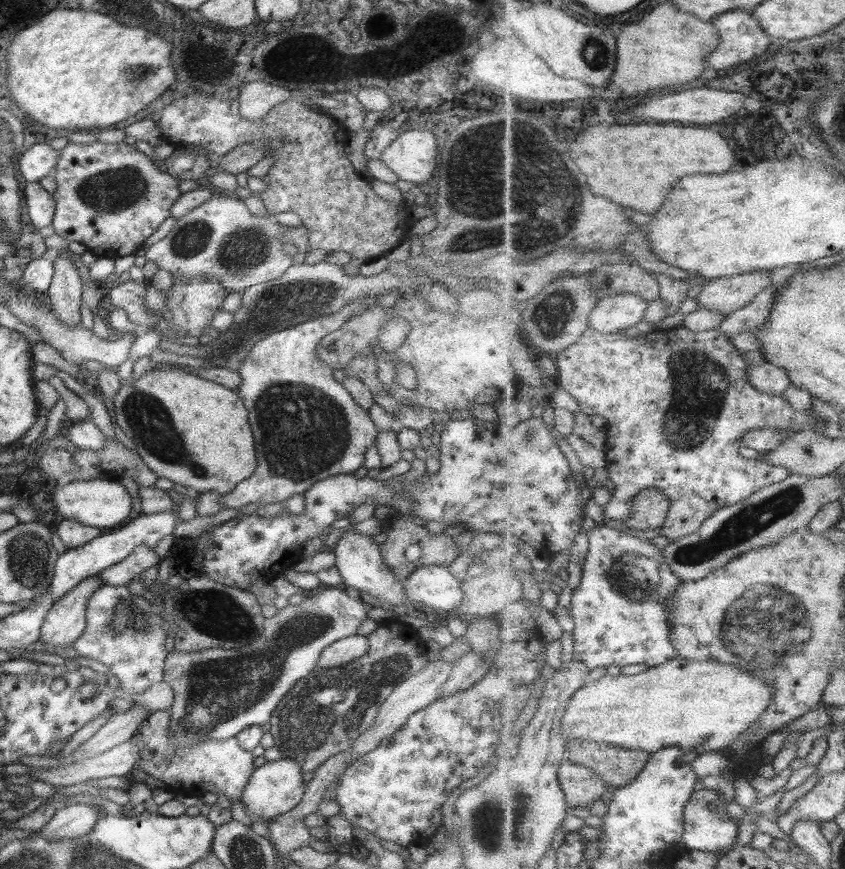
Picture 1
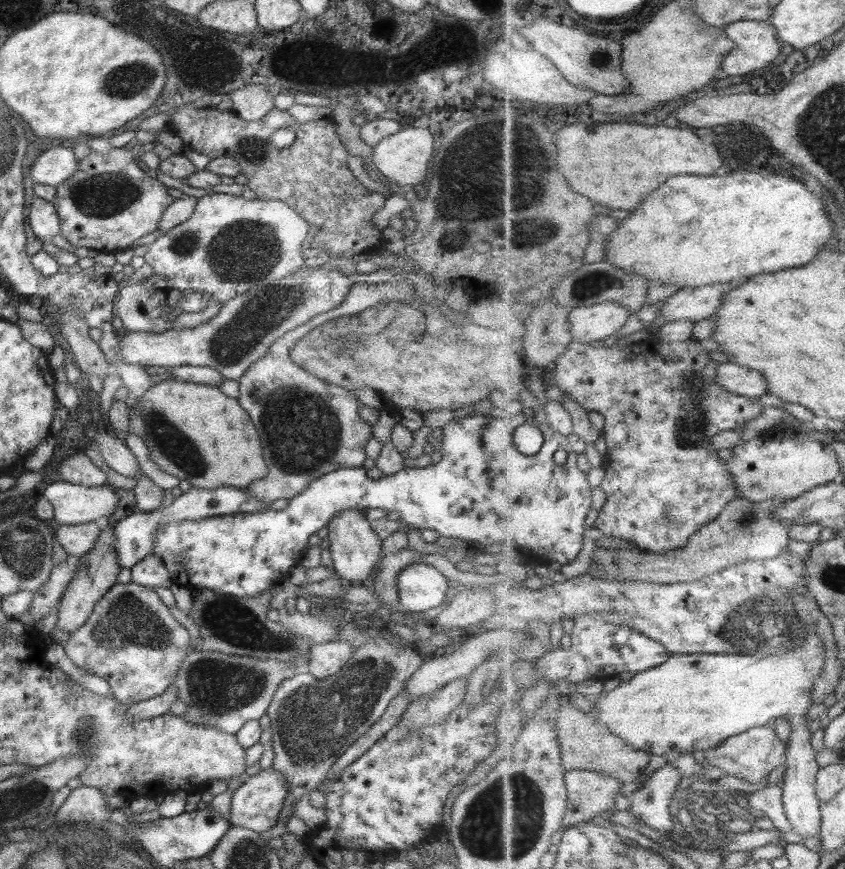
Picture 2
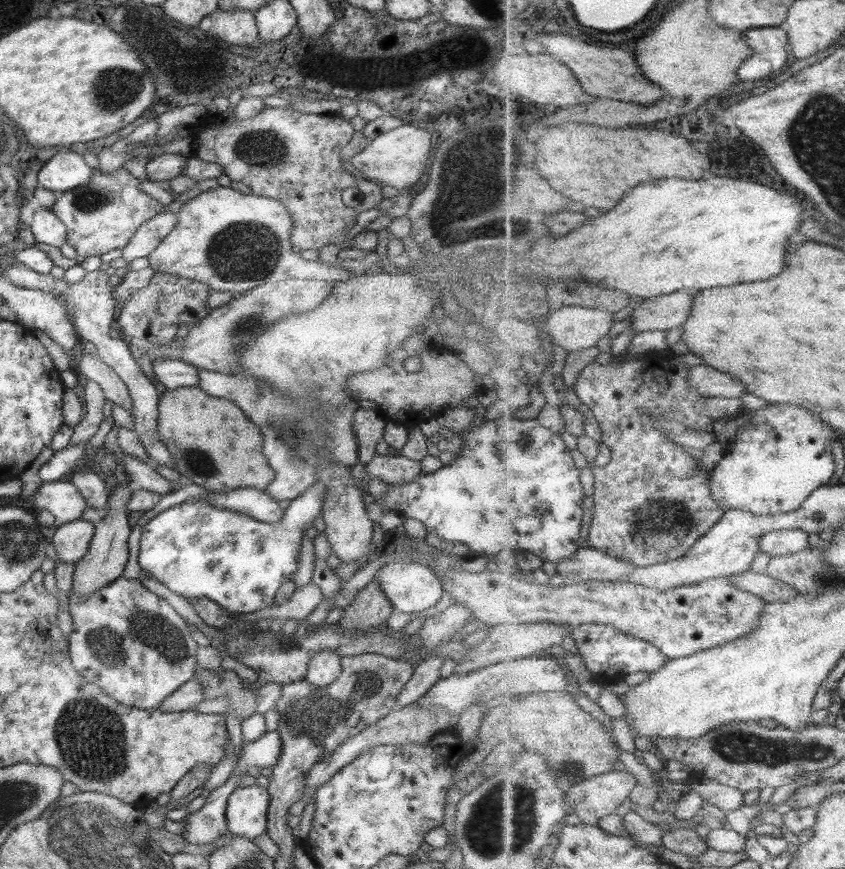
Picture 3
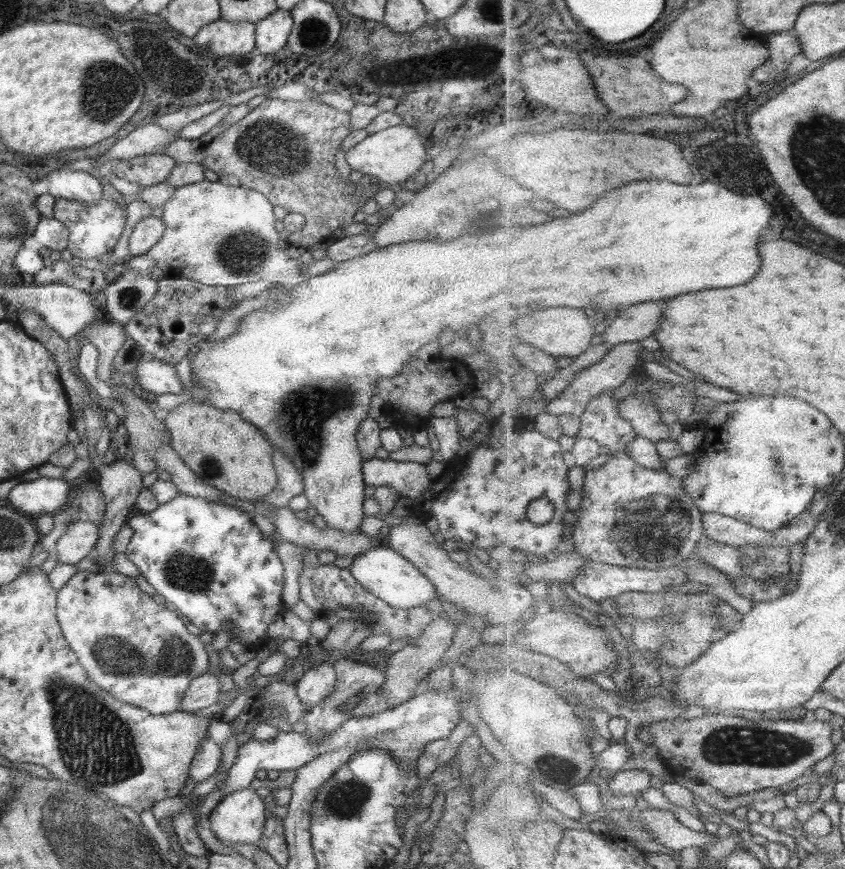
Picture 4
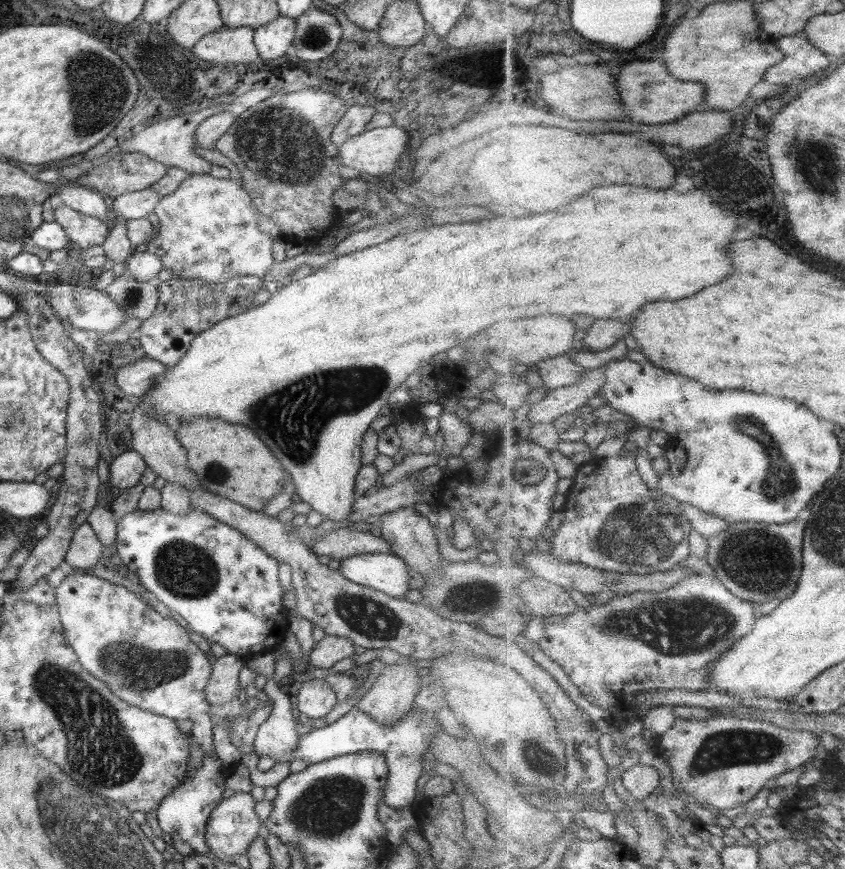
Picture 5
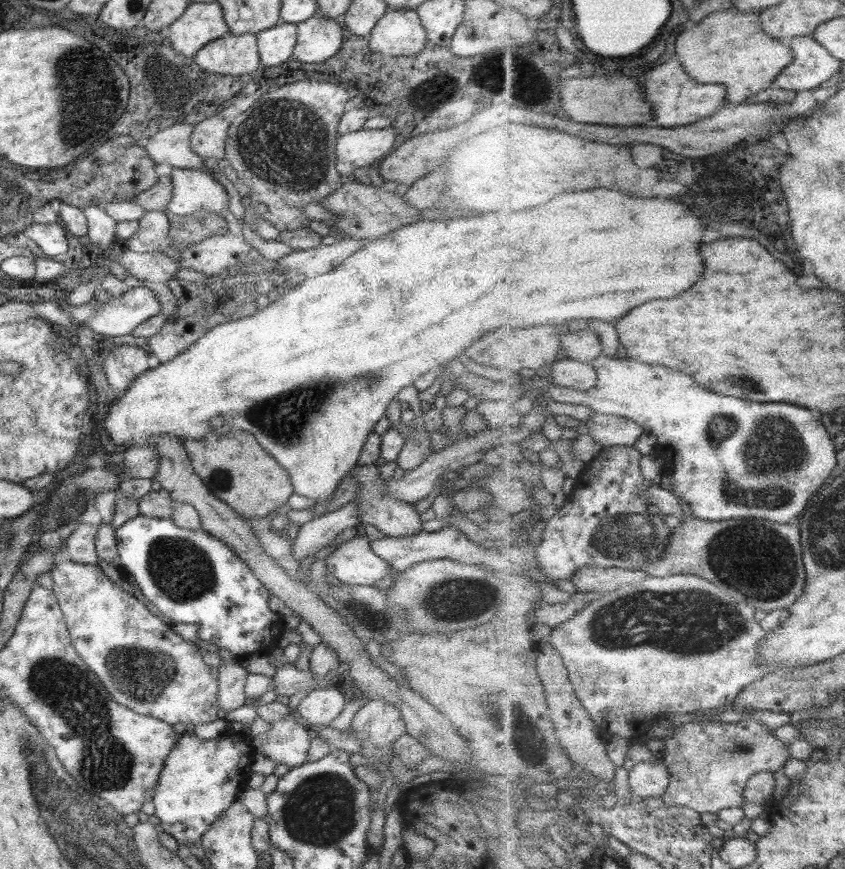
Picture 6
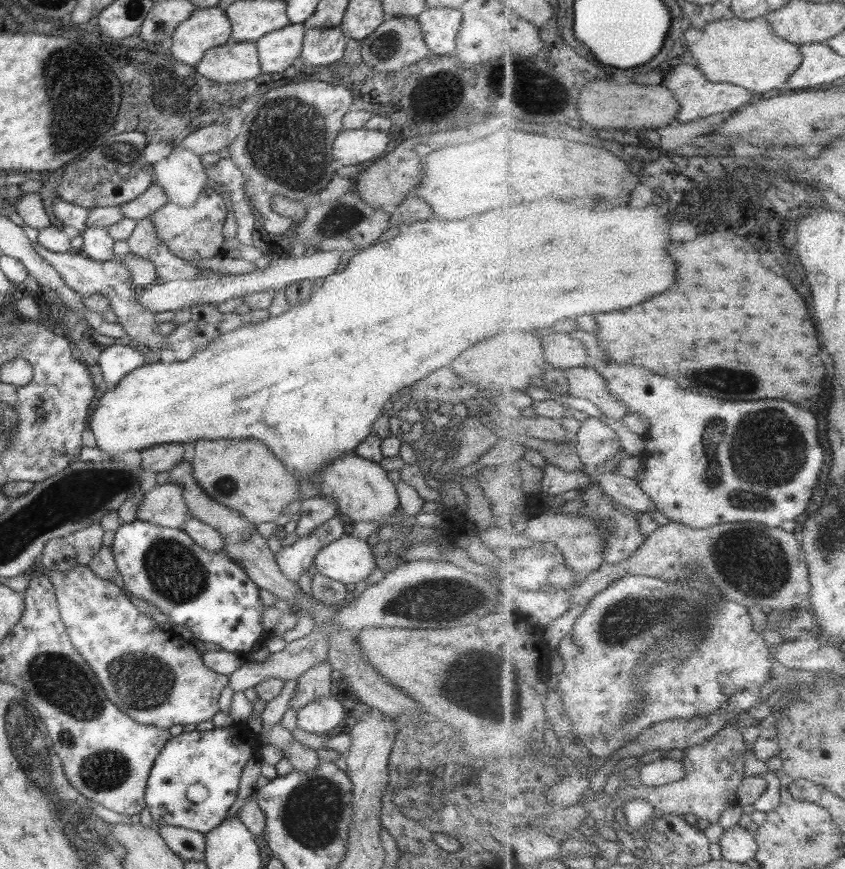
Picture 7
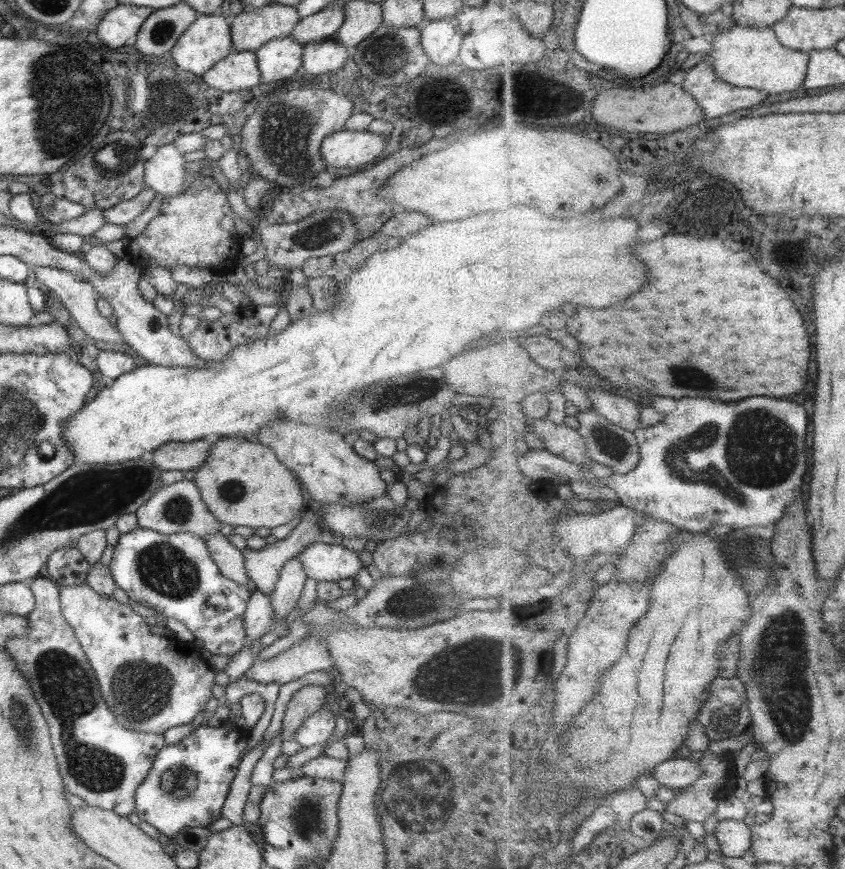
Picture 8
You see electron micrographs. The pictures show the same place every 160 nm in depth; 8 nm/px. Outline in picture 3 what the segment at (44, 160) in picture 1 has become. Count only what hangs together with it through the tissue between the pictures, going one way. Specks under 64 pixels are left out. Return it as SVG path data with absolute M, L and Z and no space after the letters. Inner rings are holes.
M68 150L55 154L37 173L37 187L60 194L85 186L91 178L91 168L83 157Z

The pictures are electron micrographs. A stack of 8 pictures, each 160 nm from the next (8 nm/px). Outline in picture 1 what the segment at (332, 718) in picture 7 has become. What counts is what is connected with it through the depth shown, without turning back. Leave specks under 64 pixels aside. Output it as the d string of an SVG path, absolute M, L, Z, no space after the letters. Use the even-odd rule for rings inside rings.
M362 635L341 638L326 646L316 662L318 668L333 668L360 657L368 647L368 640Z

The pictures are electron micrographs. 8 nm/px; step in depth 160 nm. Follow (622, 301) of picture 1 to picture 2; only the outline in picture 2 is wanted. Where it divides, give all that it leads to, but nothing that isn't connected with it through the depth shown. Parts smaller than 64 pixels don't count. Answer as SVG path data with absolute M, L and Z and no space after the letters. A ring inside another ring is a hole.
M605 302L593 306L575 307L569 313L573 340L593 342L613 336L623 328L633 312L617 302Z

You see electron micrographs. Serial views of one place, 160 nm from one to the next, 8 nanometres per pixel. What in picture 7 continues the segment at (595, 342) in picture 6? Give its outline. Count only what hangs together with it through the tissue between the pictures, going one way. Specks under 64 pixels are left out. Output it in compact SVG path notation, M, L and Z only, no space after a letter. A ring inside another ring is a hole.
M551 334L543 336L544 358L546 366L551 369L565 371L569 368L587 367L593 365L585 345L571 338L569 334Z

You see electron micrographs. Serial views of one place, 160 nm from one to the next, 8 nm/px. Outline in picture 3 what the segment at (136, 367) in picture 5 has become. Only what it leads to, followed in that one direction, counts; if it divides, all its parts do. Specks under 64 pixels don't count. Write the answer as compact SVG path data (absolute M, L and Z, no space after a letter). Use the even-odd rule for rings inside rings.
M157 357L152 360L152 373L165 390L175 390L183 386L191 387L197 384L197 371L195 367L179 359L162 359Z

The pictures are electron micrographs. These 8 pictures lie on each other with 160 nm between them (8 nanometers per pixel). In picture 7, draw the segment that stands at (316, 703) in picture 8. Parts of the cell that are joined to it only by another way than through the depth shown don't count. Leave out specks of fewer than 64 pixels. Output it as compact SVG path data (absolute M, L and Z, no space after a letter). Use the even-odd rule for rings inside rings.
M320 662L299 675L288 708L297 712L303 705L329 695L330 665Z

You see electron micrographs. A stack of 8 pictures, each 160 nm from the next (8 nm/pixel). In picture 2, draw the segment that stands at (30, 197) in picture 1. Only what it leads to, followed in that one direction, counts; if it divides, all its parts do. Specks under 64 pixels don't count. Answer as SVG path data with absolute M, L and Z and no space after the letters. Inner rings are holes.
M33 197L29 210L27 222L39 240L50 241L50 238L60 234L60 218L50 202L39 197Z

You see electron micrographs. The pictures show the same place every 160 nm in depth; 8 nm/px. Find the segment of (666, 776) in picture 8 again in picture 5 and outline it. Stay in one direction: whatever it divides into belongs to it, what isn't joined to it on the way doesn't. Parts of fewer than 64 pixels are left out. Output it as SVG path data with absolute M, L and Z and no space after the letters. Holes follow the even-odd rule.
M640 763L621 773L621 781L629 794L639 801L644 801L657 792L661 782L653 766L643 766Z

